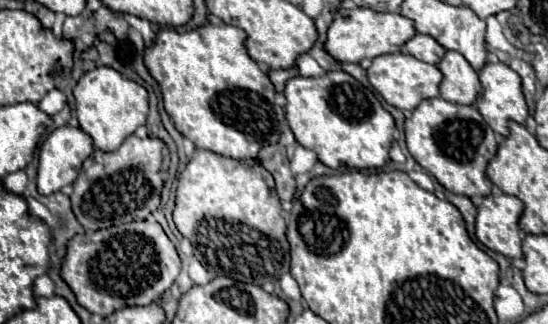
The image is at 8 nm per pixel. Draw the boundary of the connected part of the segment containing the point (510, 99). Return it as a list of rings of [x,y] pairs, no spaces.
[[[498,62],[498,64],[486,64],[480,70],[480,82],[482,82],[484,92],[478,96],[474,106],[478,108],[478,112],[482,114],[486,124],[496,134],[506,138],[510,134],[510,130],[508,130],[510,120],[514,120],[518,124],[524,124],[526,118],[528,118],[528,106],[526,106],[526,100],[524,100],[524,94],[522,94],[522,80],[510,66]]]

